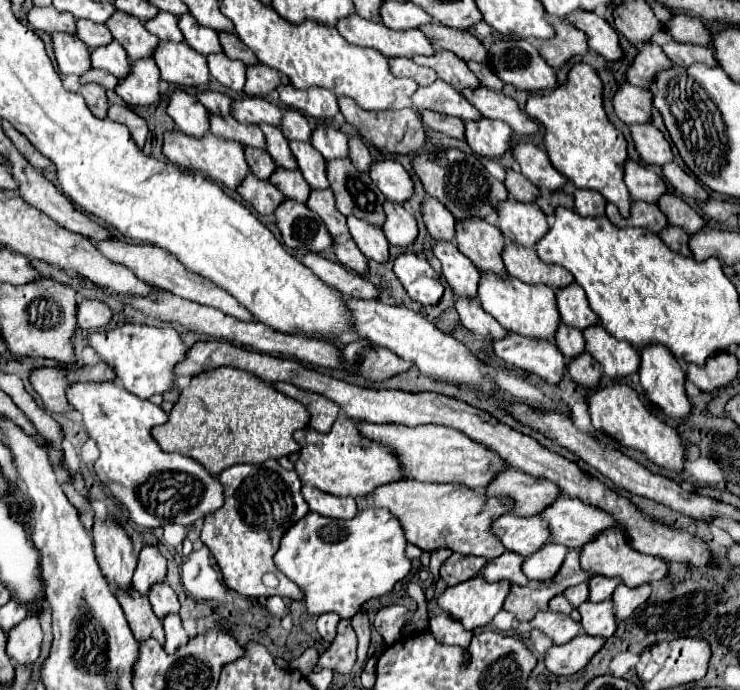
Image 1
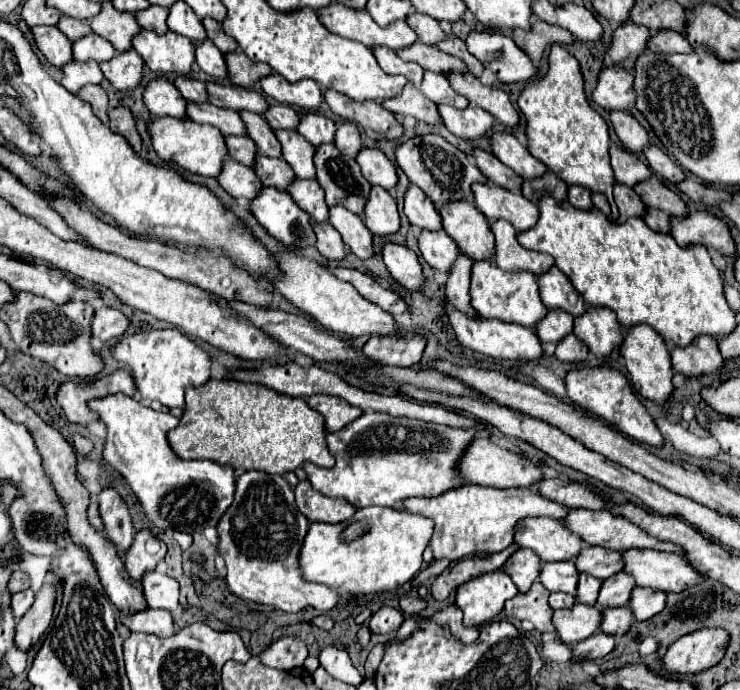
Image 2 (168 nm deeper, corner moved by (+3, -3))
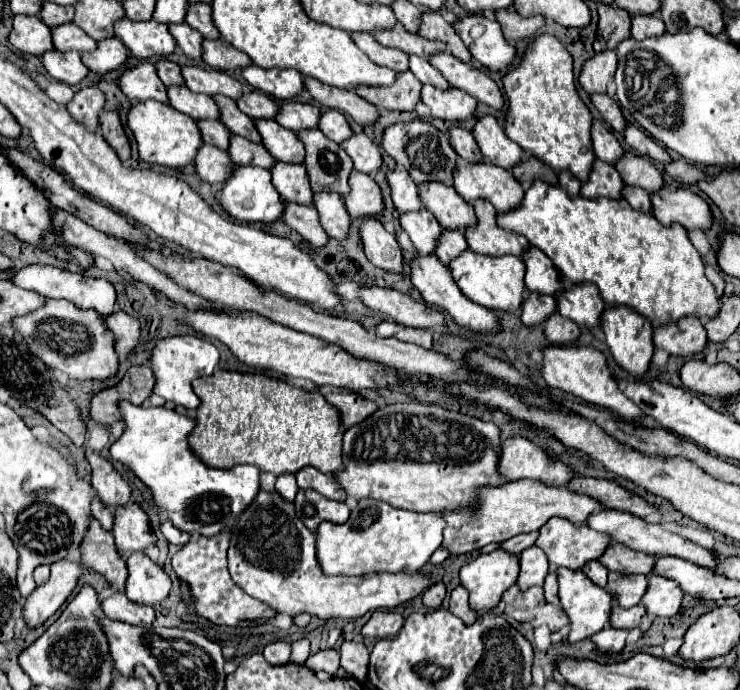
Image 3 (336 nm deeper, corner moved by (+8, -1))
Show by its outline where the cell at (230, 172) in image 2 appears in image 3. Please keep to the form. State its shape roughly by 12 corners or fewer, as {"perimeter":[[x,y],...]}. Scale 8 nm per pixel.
{"perimeter":[[202,144],[194,168],[208,184],[230,176],[226,150]]}

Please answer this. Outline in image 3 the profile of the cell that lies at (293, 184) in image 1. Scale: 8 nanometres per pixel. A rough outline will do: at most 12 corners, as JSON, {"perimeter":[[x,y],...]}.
{"perimeter":[[230,134],[234,164],[270,168],[272,156],[262,144]]}

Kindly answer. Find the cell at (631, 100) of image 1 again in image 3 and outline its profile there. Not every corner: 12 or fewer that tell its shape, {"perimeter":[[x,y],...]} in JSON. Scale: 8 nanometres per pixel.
{"perimeter":[[616,52],[584,62],[578,82],[588,94],[606,92],[616,72]]}

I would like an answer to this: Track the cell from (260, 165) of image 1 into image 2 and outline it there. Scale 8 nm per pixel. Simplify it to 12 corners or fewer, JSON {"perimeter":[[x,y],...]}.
{"perimeter":[[227,136],[229,156],[255,166],[257,146],[249,136]]}

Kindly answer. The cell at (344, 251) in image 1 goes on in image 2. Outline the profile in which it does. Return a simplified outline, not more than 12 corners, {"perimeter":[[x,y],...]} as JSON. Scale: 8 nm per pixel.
{"perimeter":[[315,224],[317,250],[341,262],[345,244],[333,226]]}

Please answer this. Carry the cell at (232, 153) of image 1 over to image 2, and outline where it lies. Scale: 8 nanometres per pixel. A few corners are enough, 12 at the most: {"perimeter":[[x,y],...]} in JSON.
{"perimeter":[[153,118],[163,162],[219,176],[225,136],[205,124]]}

